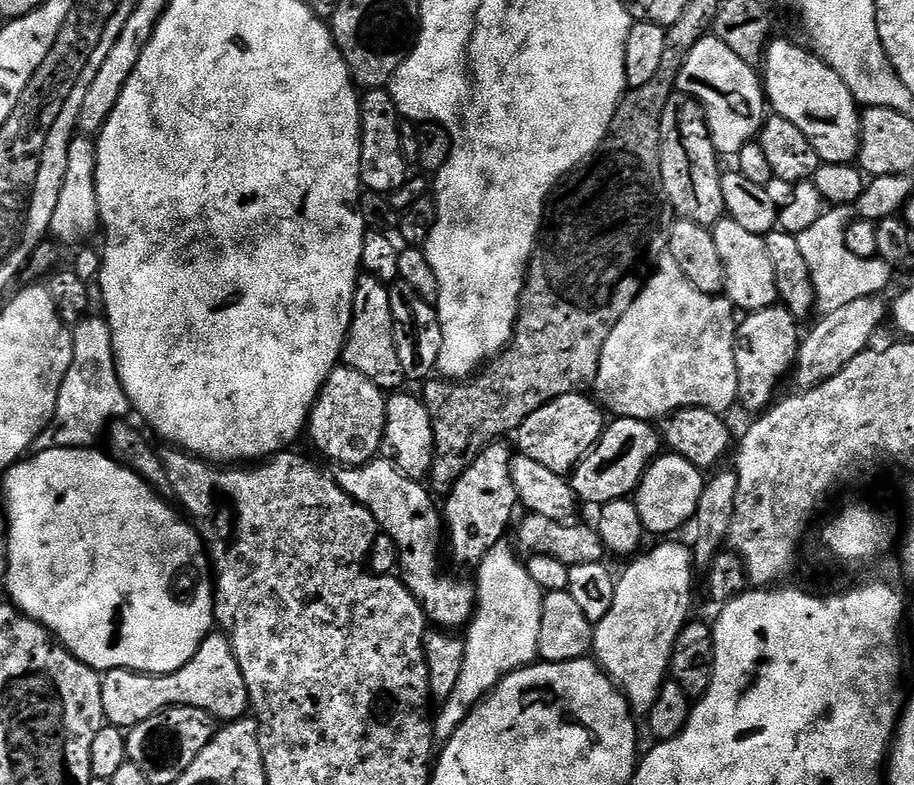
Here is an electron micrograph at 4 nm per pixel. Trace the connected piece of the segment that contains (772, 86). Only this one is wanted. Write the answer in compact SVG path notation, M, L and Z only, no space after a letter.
M779 38L769 43L762 61L767 103L775 115L794 122L810 138L823 163L852 164L860 155L861 109L839 74L815 52L804 48Z

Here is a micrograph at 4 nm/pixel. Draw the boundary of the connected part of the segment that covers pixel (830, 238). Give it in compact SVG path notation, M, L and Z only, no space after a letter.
M825 211L809 229L795 235L798 247L810 266L812 285L816 291L816 308L821 313L839 310L858 298L881 295L884 287L892 280L893 265L876 256L858 258L851 250L846 250L846 240L842 235L842 223L836 212Z

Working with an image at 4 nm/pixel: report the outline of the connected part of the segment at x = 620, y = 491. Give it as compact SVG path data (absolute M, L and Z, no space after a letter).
M625 416L613 419L605 427L590 455L571 473L570 479L577 501L584 503L585 500L588 504L599 506L631 497L640 487L640 479L661 452L662 436L655 423Z

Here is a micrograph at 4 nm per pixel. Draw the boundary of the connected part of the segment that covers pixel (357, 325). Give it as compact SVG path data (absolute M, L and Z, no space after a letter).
M364 274L356 284L356 297L352 307L352 321L344 343L342 364L345 368L358 370L378 386L385 394L395 394L405 387L402 361L398 358L400 347L396 345L394 314L390 306L389 285L378 282L378 278Z

